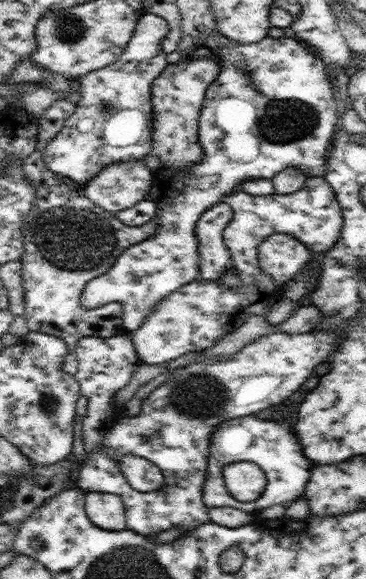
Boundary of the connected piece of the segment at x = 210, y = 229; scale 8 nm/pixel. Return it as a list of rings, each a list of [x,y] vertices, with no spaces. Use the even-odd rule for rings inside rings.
[[[221,201],[205,210],[196,222],[195,232],[200,258],[198,280],[221,280],[221,274],[226,270],[231,269],[235,272],[229,249],[225,246],[223,238],[223,231],[233,219],[233,213],[233,209],[225,201]]]

